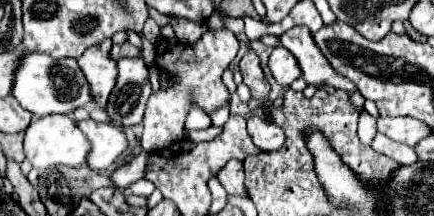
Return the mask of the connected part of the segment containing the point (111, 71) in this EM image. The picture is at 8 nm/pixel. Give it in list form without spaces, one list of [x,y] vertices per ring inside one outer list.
[[[103,40],[101,44],[87,48],[77,58],[79,68],[89,80],[93,102],[97,102],[101,108],[105,108],[117,80],[117,66],[109,52],[111,52],[111,40]]]

